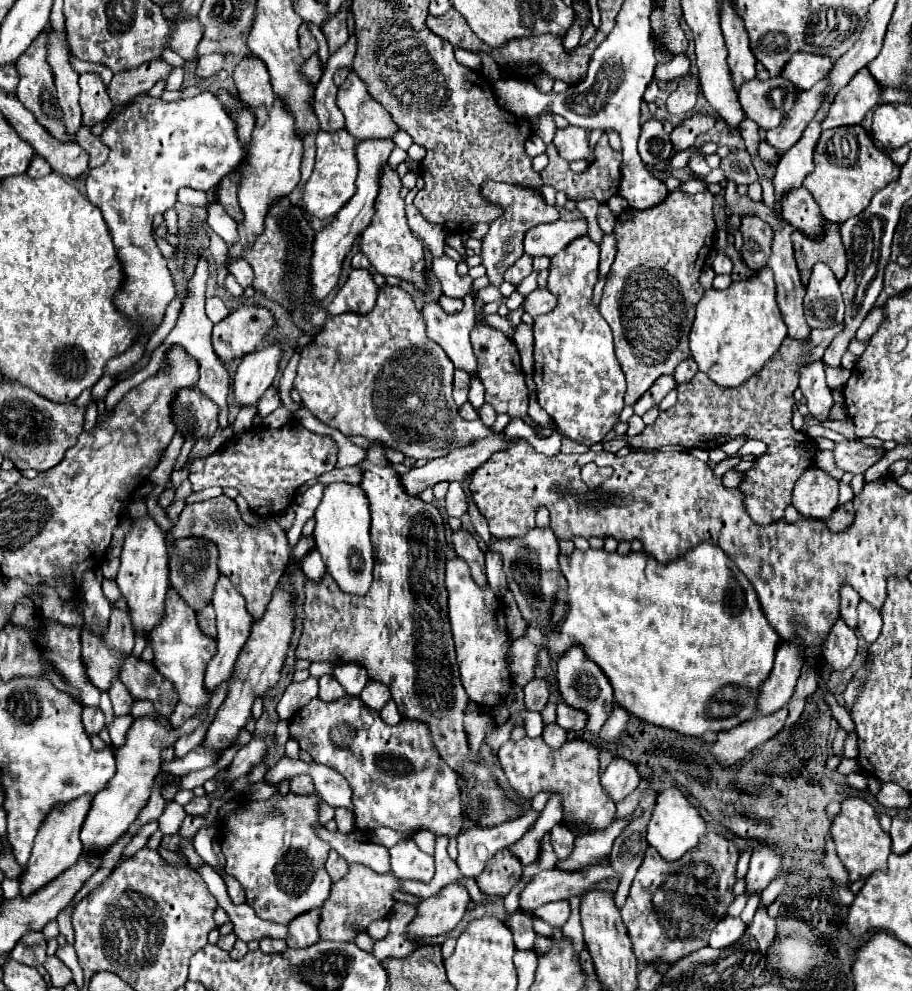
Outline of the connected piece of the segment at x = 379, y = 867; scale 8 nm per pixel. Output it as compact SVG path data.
M318 826L318 830L322 838L326 838L326 842L350 864L364 864L368 868L372 868L374 872L382 872L386 874L390 870L390 852L386 846L382 844L374 844L374 842L362 842L354 836L354 832L350 834L342 834L342 832L328 832L324 826Z

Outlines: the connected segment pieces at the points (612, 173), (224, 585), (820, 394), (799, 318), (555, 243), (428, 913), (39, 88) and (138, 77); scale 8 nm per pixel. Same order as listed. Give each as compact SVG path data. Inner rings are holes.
M600 138L596 148L594 148L594 156L596 160L582 172L582 174L576 174L570 170L568 162L564 158L560 158L560 154L556 152L556 148L552 144L546 146L546 154L550 158L550 164L540 172L542 176L542 184L548 184L552 186L556 192L564 192L568 196L568 200L572 202L580 202L584 198L596 198L600 204L604 204L610 196L618 194L618 186L620 186L620 180L622 180L622 172L620 172L620 164L622 164L622 154L620 152L614 152L608 144L608 138Z
M220 574L220 578L216 582L214 596L212 596L212 606L216 610L216 626L218 626L216 642L218 642L218 654L212 658L212 662L208 664L208 670L206 670L206 686L210 690L214 690L220 682L224 682L224 680L228 680L232 676L234 662L236 662L240 650L244 648L244 644L246 644L246 640L250 636L250 628L254 624L252 614L246 610L244 596L234 588L234 584L224 574Z
M810 360L800 366L798 376L800 376L800 390L808 400L806 406L810 414L814 414L820 422L828 420L828 410L832 408L834 400L832 400L832 390L826 386L824 380L824 364Z
M788 226L788 230L774 232L772 256L768 260L768 266L774 270L778 306L788 326L788 338L798 340L800 344L808 344L812 328L808 326L802 312L802 298L806 294L806 288L798 274L790 234L792 234L792 226Z
M556 220L552 224L540 224L526 232L524 252L530 256L556 256L568 242L586 234L586 220Z
M458 882L448 884L438 894L426 898L418 906L418 914L412 920L408 932L416 940L424 936L446 934L452 928L456 928L456 924L462 920L468 902L470 902L470 894L462 884Z
M42 32L30 46L28 50L16 60L16 70L20 74L20 84L18 84L18 92L16 96L20 98L20 102L36 116L36 120L46 126L46 130L58 138L58 140L72 140L68 138L68 134L64 134L64 126L60 126L60 106L56 102L56 86L54 86L54 72L52 66L46 60L48 56L48 34Z
M154 60L132 70L124 70L120 74L114 74L108 86L108 96L114 106L124 106L134 96L148 92L158 80L166 78L168 72L170 72L170 66L164 60Z

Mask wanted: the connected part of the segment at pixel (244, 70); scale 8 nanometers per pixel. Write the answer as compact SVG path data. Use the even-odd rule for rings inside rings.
M246 56L234 70L234 84L240 98L252 108L272 106L274 90L270 86L270 74L266 64L256 56Z

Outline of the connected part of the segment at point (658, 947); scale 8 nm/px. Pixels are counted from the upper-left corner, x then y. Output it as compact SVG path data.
M708 832L700 846L676 862L664 860L652 846L646 850L624 904L624 924L638 964L656 960L672 964L706 946L716 922L724 918L726 908L734 900L732 888L736 884L738 856L736 844L716 832Z

